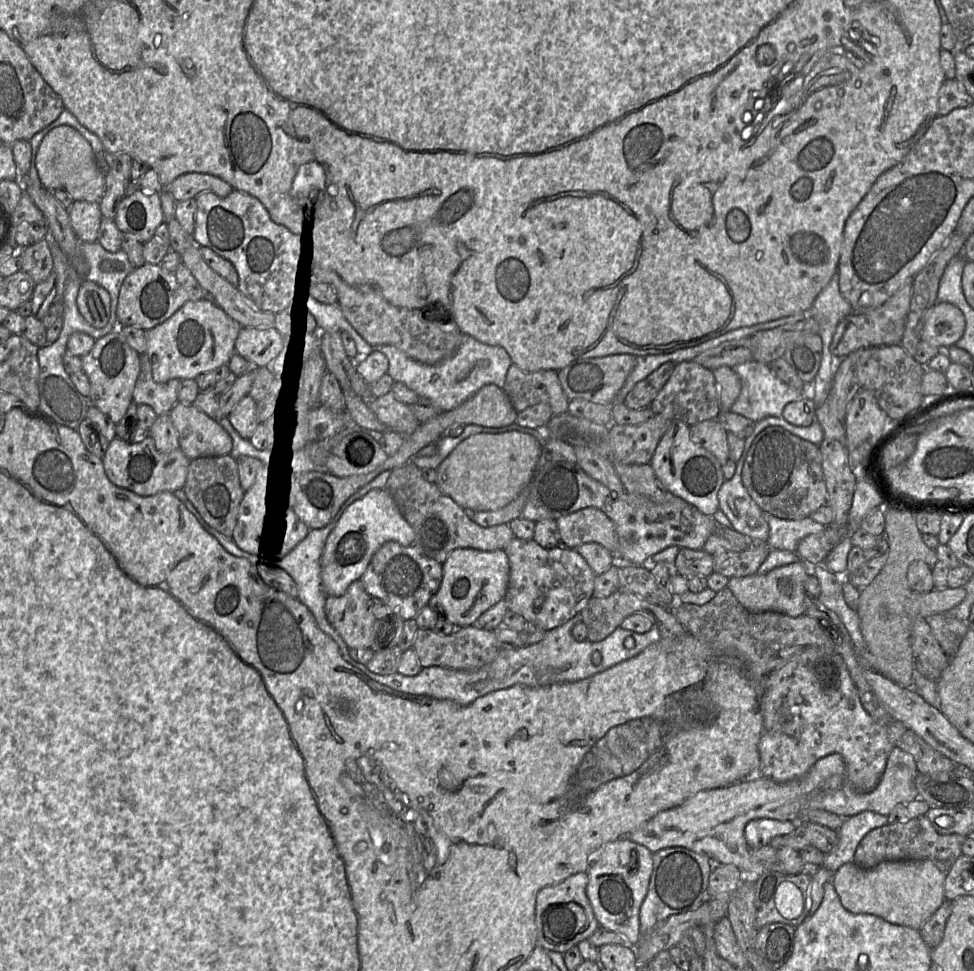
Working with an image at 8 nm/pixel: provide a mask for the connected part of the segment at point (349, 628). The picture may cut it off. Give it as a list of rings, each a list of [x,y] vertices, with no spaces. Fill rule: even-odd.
[[[361,579],[352,582],[343,595],[327,596],[325,614],[329,623],[350,649],[370,648],[374,652],[383,651],[380,645],[381,623],[378,621],[383,616],[381,616],[381,612],[378,612],[378,608],[375,608],[375,601],[366,592]],[[377,632],[380,632],[378,636],[376,635]]]

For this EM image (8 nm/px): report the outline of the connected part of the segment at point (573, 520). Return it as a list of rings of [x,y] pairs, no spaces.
[[[586,507],[556,519],[561,543],[569,548],[595,542],[617,553],[618,537],[613,521],[600,509]]]

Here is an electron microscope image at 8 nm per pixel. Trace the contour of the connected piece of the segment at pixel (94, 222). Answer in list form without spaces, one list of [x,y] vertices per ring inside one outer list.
[[[73,201],[68,209],[68,215],[73,231],[82,242],[93,243],[97,241],[103,217],[99,202]]]

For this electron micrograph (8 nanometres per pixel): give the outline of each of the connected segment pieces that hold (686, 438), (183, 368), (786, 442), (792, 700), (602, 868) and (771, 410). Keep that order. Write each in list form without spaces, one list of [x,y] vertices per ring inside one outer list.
[[[672,421],[649,464],[660,484],[669,493],[693,505],[701,513],[713,516],[719,509],[718,491],[726,479],[716,457],[692,438],[690,427],[683,421]]]
[[[211,299],[187,301],[167,320],[145,331],[145,354],[151,363],[153,380],[195,380],[203,372],[227,365],[240,328]]]
[[[769,426],[754,439],[745,457],[742,483],[764,513],[781,519],[810,517],[827,504],[827,488],[819,446],[779,426]]]
[[[810,646],[765,677],[762,698],[763,732],[759,740],[759,775],[777,782],[789,782],[805,775],[821,758],[840,754],[851,785],[870,792],[878,784],[890,752],[895,748],[886,730],[876,723],[861,704],[860,696],[843,657],[833,648]]]
[[[627,837],[604,844],[587,871],[586,894],[598,923],[622,935],[631,945],[637,945],[641,940],[640,908],[648,893],[652,871],[653,853]]]
[[[749,360],[731,368],[739,376],[742,387],[730,411],[741,414],[754,422],[768,416],[782,417],[783,409],[789,402],[799,400],[806,395],[806,390],[797,390],[782,382],[768,364]]]

